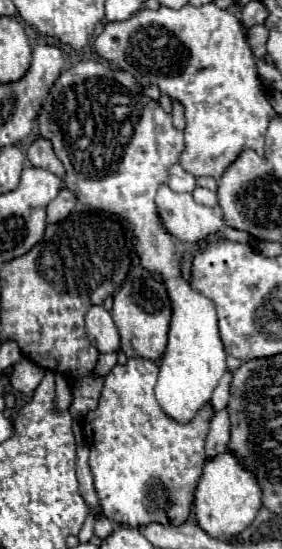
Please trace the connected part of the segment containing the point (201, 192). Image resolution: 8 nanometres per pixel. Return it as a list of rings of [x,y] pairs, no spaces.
[[[198,186],[198,188],[192,192],[192,196],[194,196],[194,200],[196,200],[198,204],[202,204],[202,206],[216,206],[216,204],[218,204],[216,194],[210,192],[208,188],[200,188],[200,186]]]

